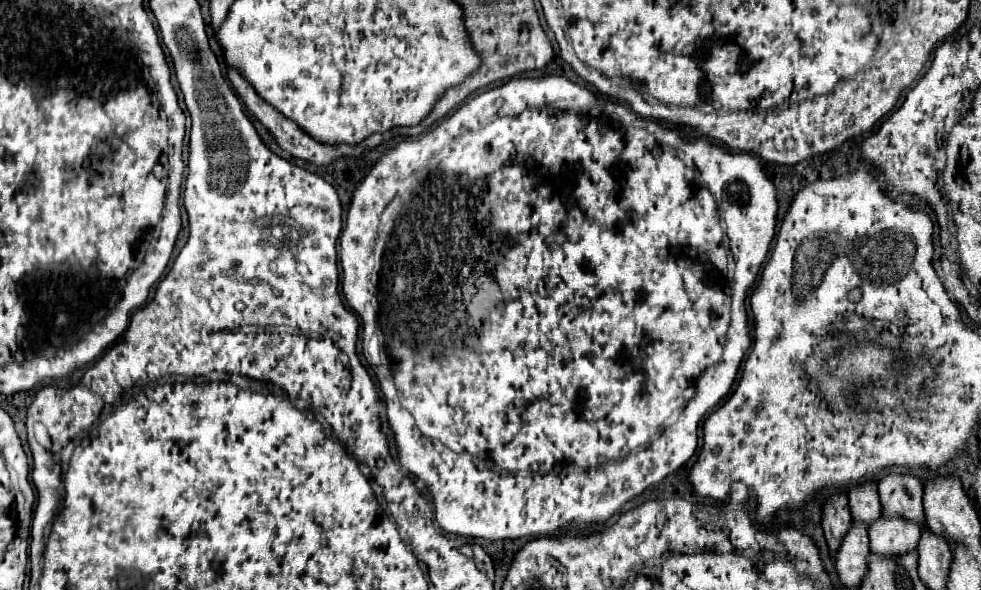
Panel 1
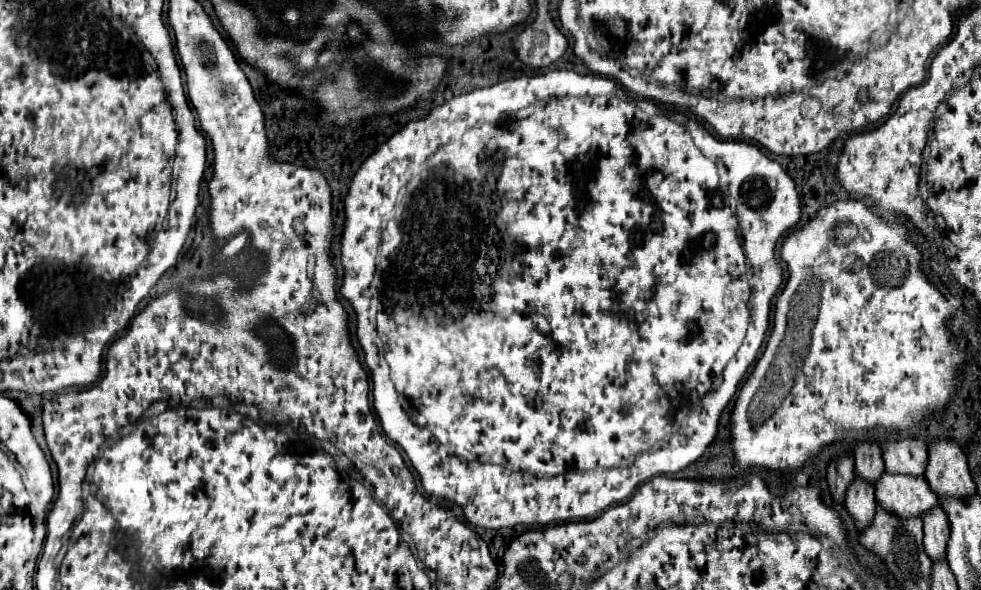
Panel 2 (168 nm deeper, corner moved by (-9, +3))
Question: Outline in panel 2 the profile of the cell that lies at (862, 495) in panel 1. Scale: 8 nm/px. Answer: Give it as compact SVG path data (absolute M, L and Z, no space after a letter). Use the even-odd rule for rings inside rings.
M856 442L854 444L854 458L856 458L856 474L864 480L876 482L884 470L882 450L878 442Z

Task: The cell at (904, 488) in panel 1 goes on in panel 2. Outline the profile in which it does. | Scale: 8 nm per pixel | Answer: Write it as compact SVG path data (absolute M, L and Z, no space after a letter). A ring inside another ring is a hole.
M898 438L882 442L882 458L890 474L922 476L926 470L926 442L920 438Z

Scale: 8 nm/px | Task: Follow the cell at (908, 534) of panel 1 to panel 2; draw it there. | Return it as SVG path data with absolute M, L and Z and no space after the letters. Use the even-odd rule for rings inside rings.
M882 472L876 482L876 500L900 516L922 516L938 504L938 496L932 492L924 476L890 474Z

